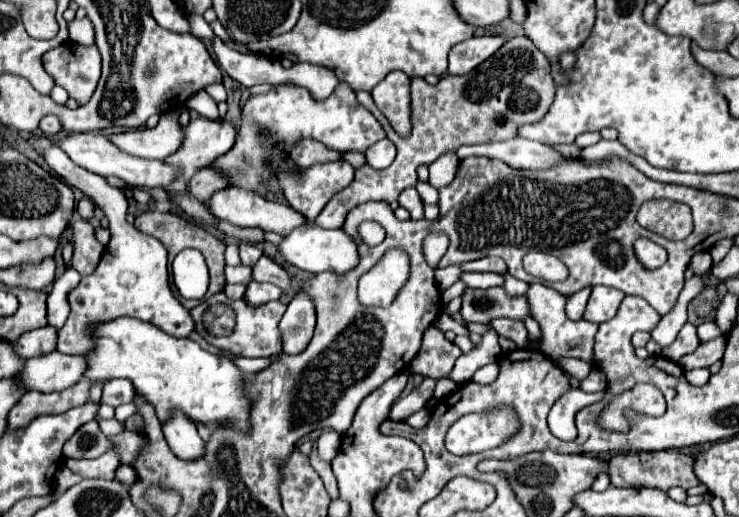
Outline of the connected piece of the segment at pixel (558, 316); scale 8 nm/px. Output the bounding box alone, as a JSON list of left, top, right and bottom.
[526,285,598,365]

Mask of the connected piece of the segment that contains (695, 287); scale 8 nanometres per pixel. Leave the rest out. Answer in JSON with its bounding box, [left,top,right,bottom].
[676,275,702,307]

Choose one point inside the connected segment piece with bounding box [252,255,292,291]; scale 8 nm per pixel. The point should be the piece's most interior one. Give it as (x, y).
(265, 270)

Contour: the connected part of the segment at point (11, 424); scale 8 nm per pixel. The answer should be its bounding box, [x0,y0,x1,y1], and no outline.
[8,379,92,431]

